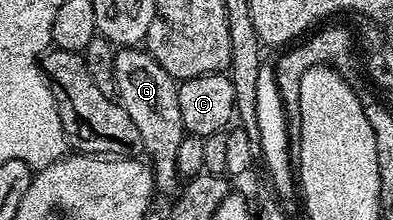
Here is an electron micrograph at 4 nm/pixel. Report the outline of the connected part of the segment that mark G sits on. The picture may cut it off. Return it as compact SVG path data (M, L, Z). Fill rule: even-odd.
M122 47L114 54L114 91L118 104L128 111L128 119L140 131L141 148L154 173L154 188L159 194L173 194L179 188L176 151L184 136L178 102L178 85L174 78L156 63L154 57L138 47Z

